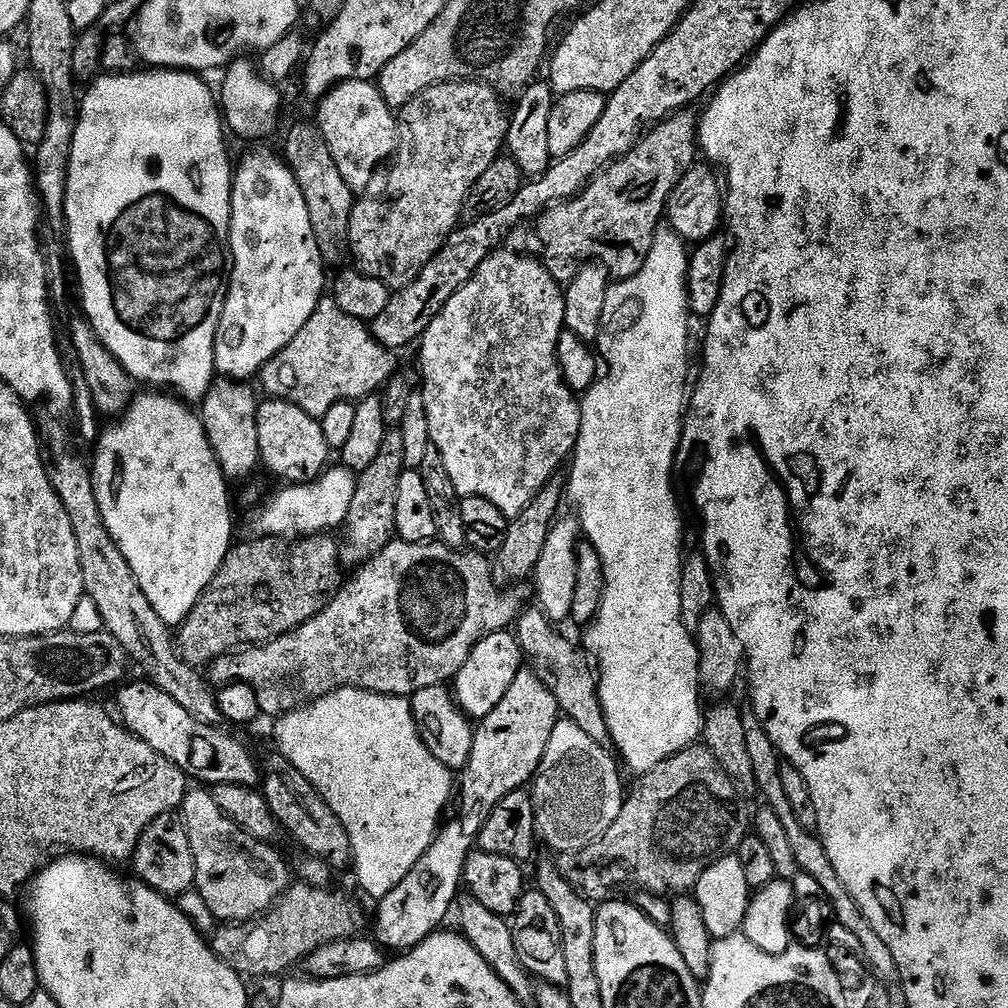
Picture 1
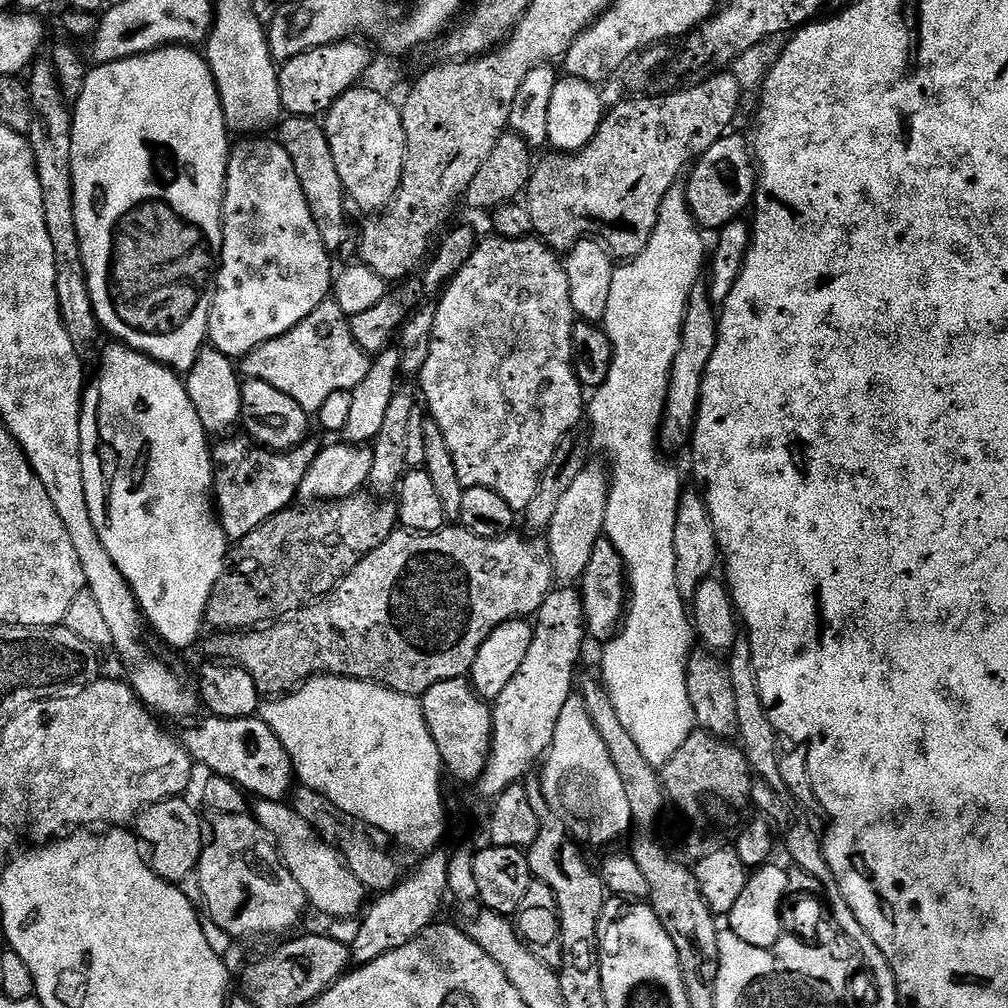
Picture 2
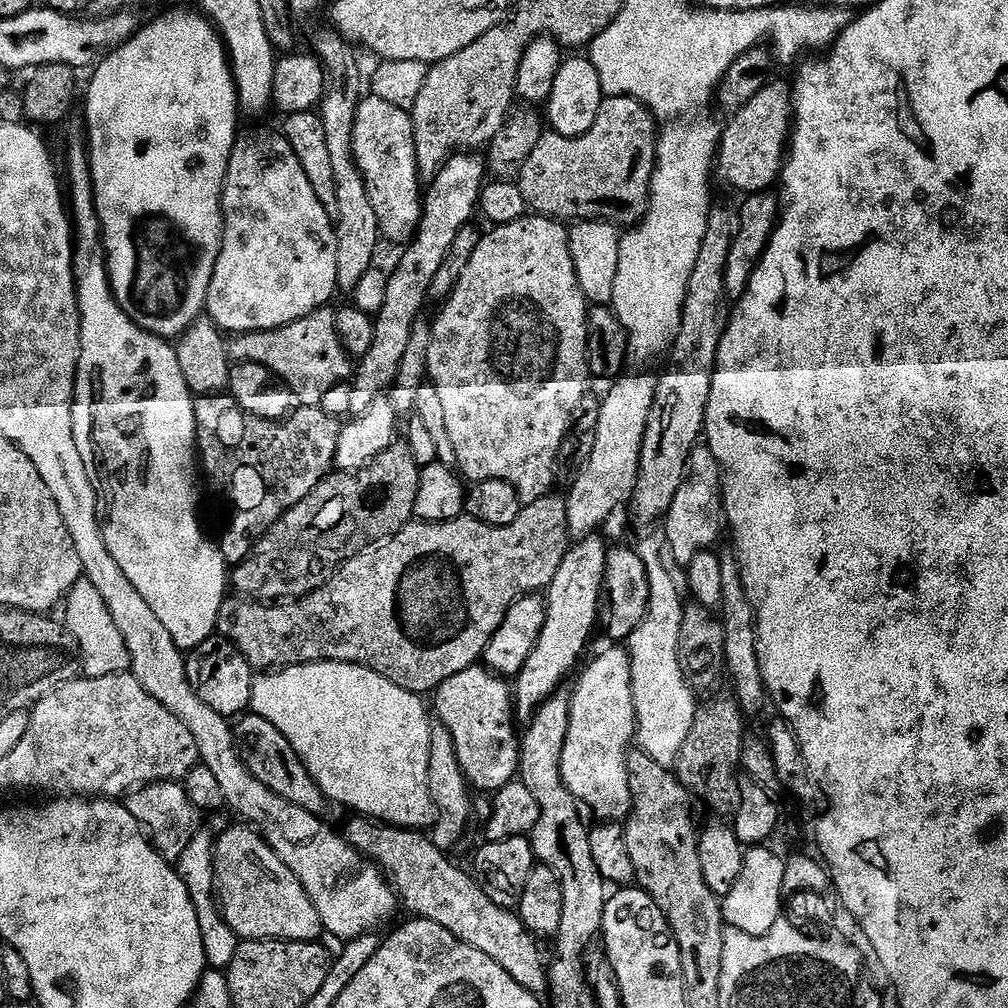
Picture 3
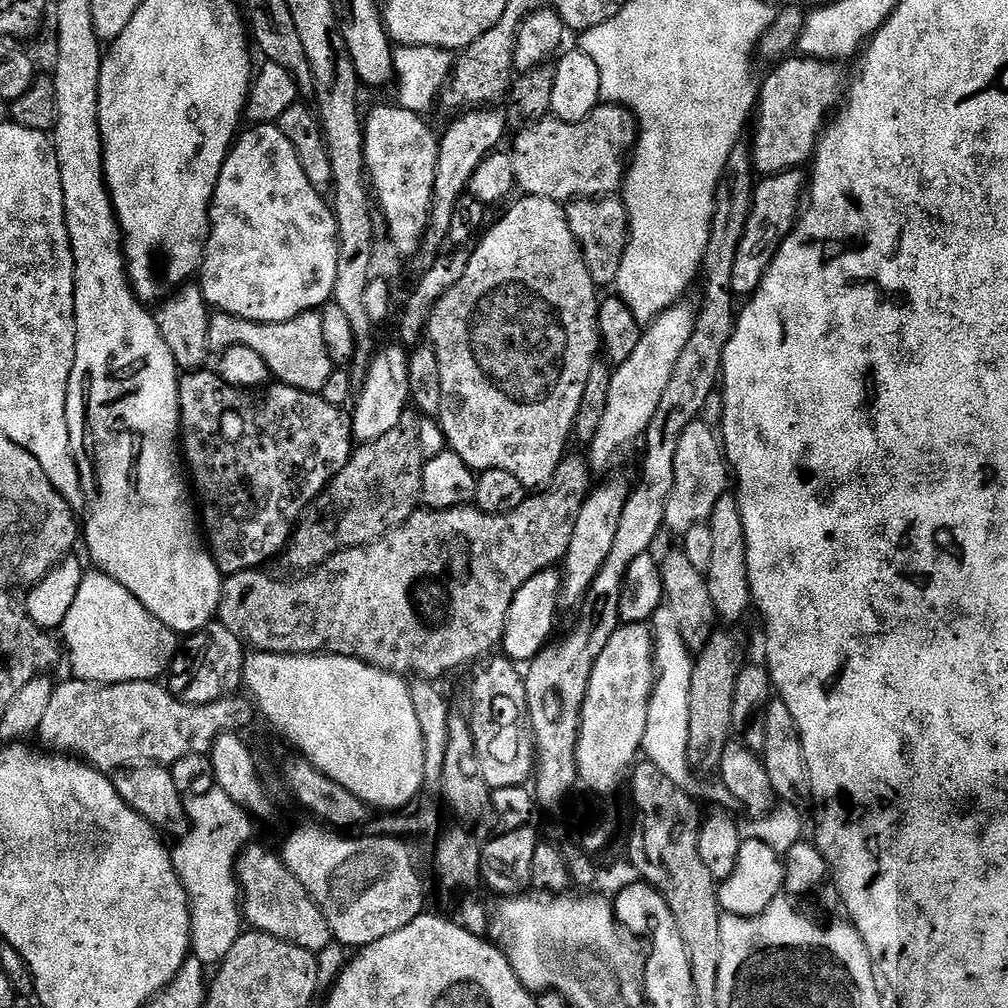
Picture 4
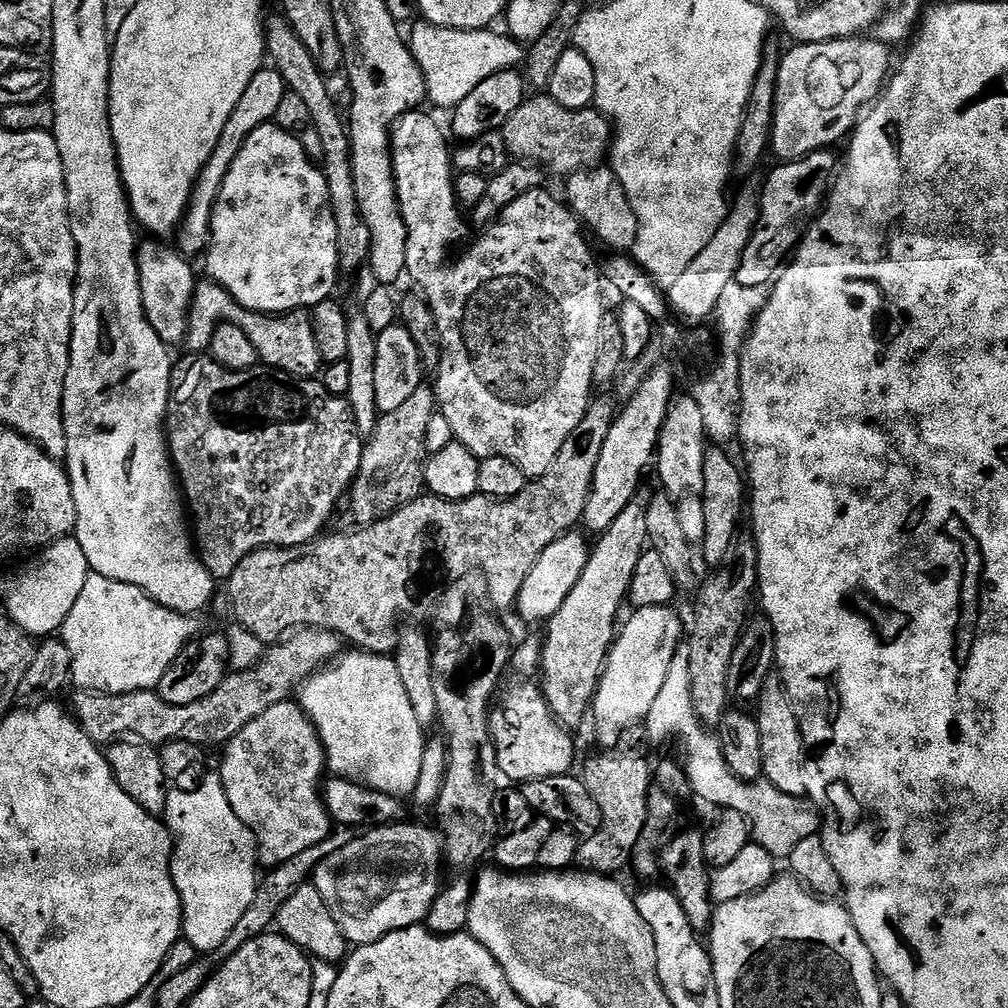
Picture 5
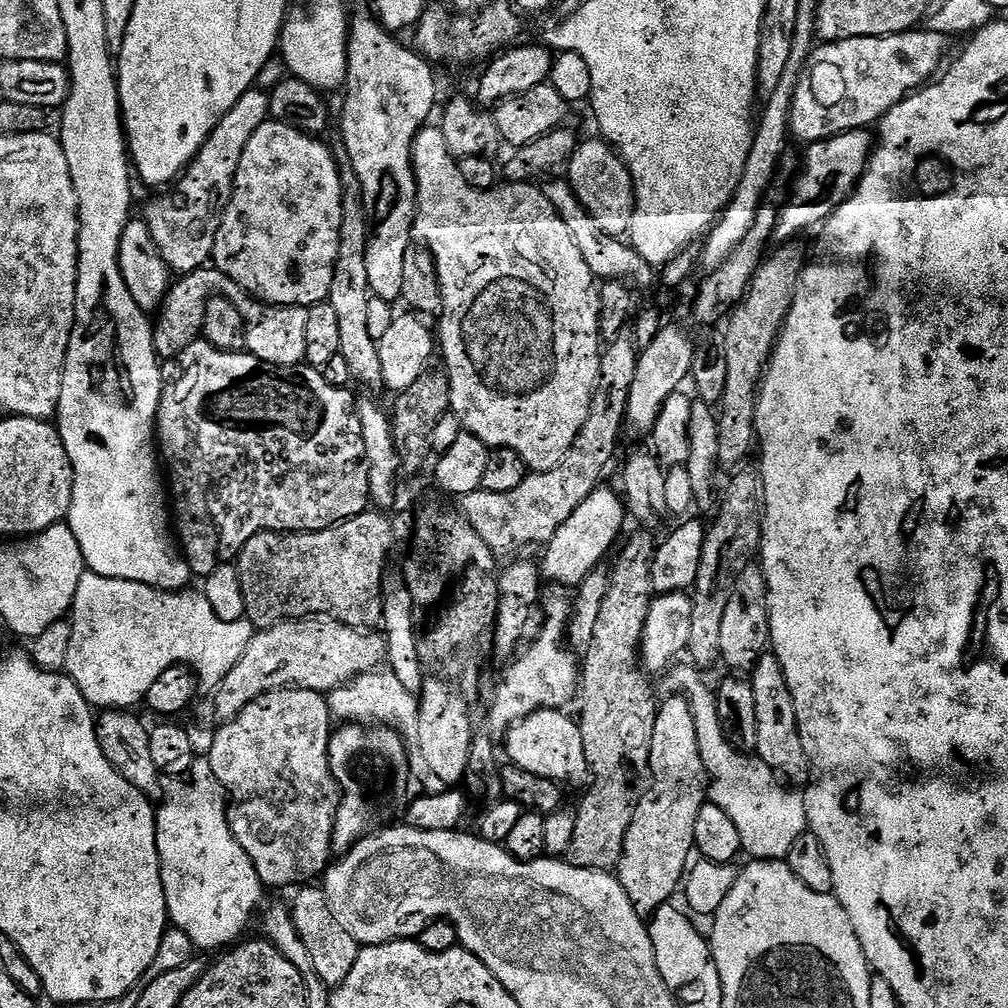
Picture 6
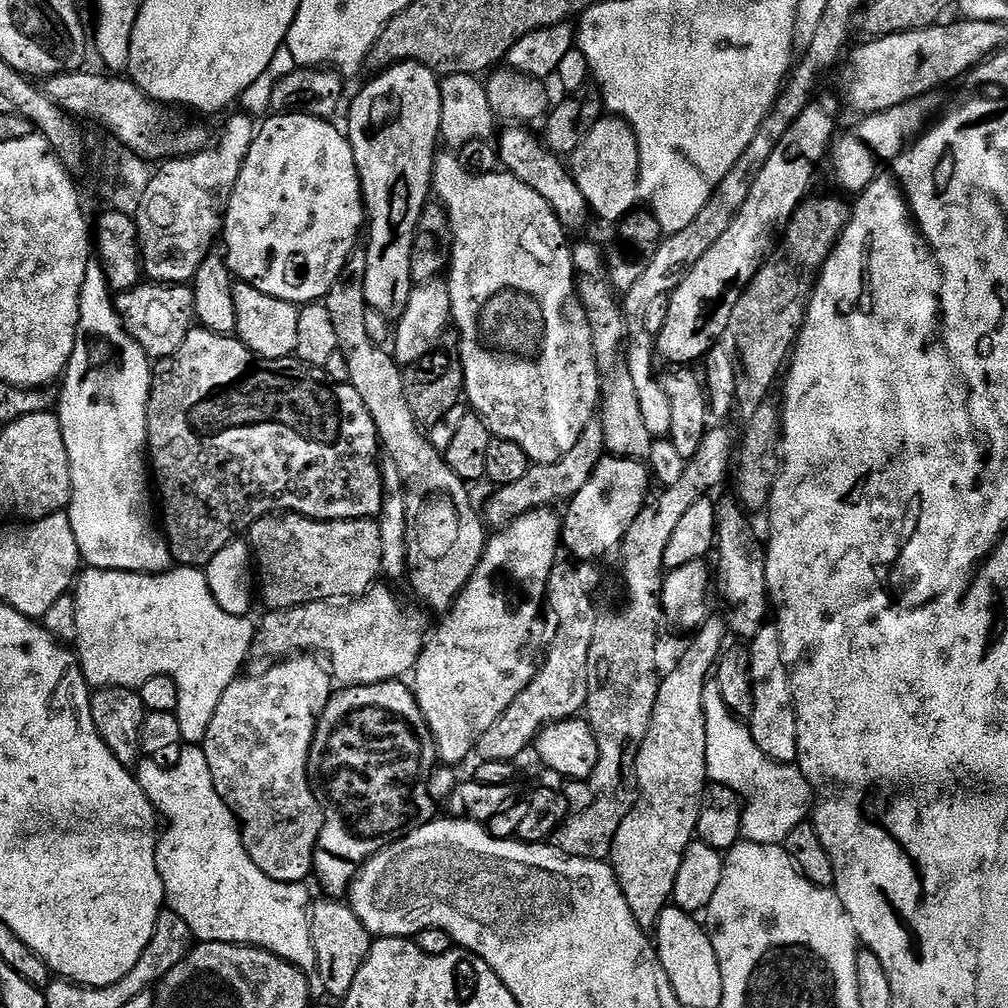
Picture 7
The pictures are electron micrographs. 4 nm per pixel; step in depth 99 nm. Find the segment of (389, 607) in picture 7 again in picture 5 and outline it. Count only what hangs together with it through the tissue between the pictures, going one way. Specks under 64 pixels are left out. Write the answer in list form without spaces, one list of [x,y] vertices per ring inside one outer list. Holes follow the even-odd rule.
[[[303,627],[273,643],[253,668],[229,671],[212,694],[206,694],[206,698],[198,702],[190,702],[190,706],[170,706],[170,702],[163,700],[156,690],[113,696],[80,690],[75,693],[77,696],[70,708],[84,733],[101,746],[125,737],[153,746],[163,746],[171,740],[223,746],[242,730],[242,726],[246,726],[246,722],[258,718],[262,710],[289,699],[308,677],[331,664],[341,652],[342,641],[336,633],[325,628]]]

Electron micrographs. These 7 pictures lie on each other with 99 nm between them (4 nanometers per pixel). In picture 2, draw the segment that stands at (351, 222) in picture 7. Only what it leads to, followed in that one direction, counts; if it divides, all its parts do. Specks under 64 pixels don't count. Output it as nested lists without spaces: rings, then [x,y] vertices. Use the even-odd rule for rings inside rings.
[[[240,138],[231,145],[228,153],[228,173],[224,187],[224,245],[220,255],[220,269],[216,271],[216,293],[212,299],[212,309],[208,319],[207,343],[217,348],[222,354],[233,358],[243,358],[258,346],[294,330],[302,318],[314,314],[322,301],[329,299],[334,283],[334,267],[332,268],[333,253],[328,251],[314,222],[314,214],[310,214],[310,202],[306,202],[306,194],[302,192],[302,182],[298,182],[298,173],[294,170],[294,162],[290,162],[290,154],[281,146],[279,139],[268,138]]]

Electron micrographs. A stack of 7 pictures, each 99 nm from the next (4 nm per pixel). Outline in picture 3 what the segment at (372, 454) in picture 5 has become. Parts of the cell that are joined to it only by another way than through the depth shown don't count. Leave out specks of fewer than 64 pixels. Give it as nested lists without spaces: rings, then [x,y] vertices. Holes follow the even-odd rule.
[[[394,442],[382,454],[378,454],[378,458],[374,458],[360,472],[351,474],[329,474],[324,477],[323,482],[318,486],[314,486],[314,490],[310,490],[310,494],[306,494],[306,498],[302,498],[302,502],[298,502],[291,510],[282,518],[278,518],[278,522],[262,537],[262,539],[252,547],[252,553],[244,559],[240,565],[233,567],[230,572],[230,584],[233,589],[237,588],[241,597],[255,600],[257,602],[288,602],[293,598],[308,596],[314,590],[318,590],[324,583],[328,581],[336,573],[337,568],[344,564],[350,558],[354,558],[359,552],[369,551],[373,546],[379,546],[385,540],[391,540],[393,536],[397,536],[406,525],[413,523],[414,520],[414,498],[418,494],[418,478],[420,477],[421,465],[414,462],[414,454],[404,442]]]

